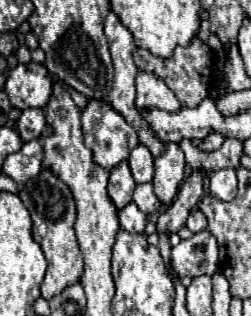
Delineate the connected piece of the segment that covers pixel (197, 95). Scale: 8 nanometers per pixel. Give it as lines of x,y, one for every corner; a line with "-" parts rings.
198,35
190,41
188,47
176,47
172,57
168,57
168,59
156,57
146,49
138,49
136,51
136,65
140,71
154,73
158,79
162,79
174,91
174,95
180,99
180,103
186,107
198,107
198,103
202,103
202,99
208,97
208,89
210,89
215,72
214,53
212,53
210,45
204,43

